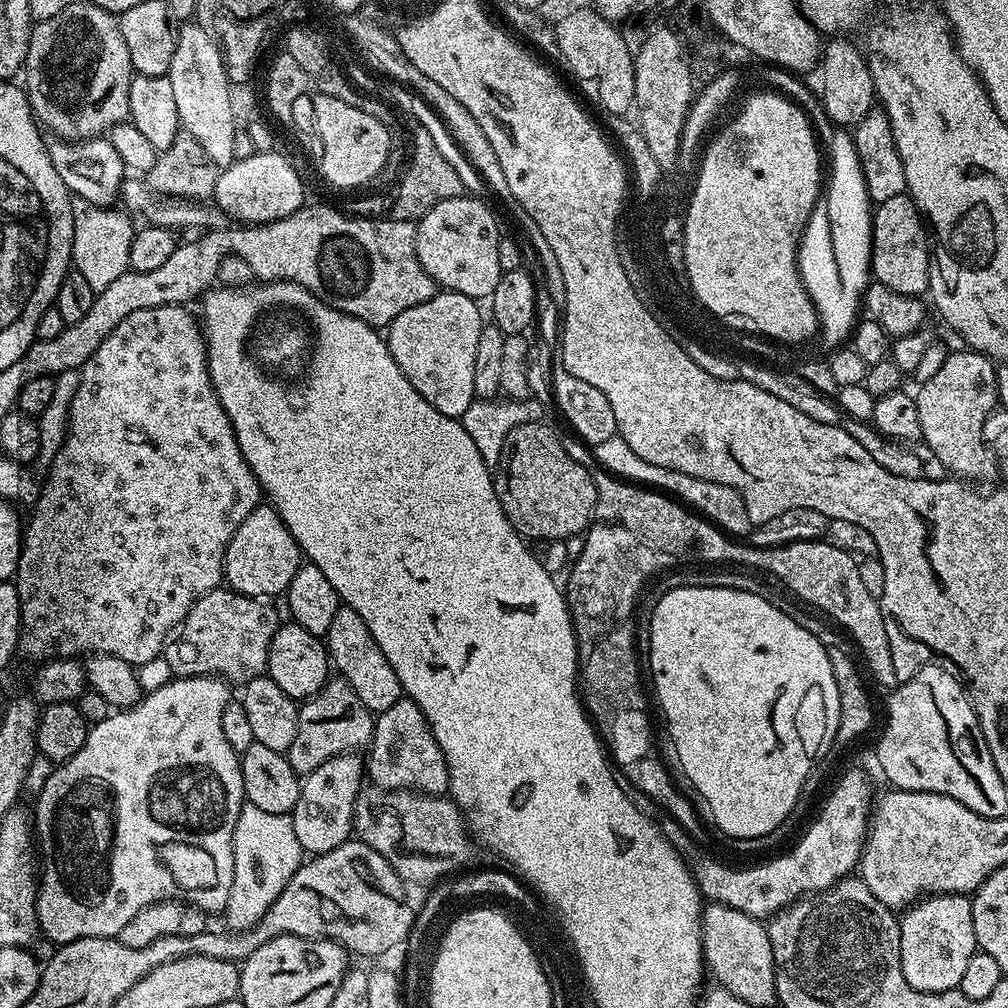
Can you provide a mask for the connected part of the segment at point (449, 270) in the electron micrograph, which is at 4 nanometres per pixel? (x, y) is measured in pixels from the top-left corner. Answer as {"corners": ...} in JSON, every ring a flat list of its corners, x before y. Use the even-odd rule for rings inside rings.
{"corners":[[468,194,443,200,416,224,416,253,426,274,441,289,466,294,477,302,483,301,483,296,491,297,502,275,498,266,502,233,495,214,482,200]]}

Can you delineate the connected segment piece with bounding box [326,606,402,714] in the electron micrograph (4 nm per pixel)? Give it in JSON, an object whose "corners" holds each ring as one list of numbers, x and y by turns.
{"corners":[[342,606,338,614,334,614,334,622,330,622,326,637,326,647,335,671,336,668,340,671,337,672,339,679,351,686,354,694,362,698,362,706,366,706,372,713,390,710,390,706,402,698,398,674,394,674,390,662,386,662,386,654,382,654,378,642,374,642,374,634,370,634,366,622,362,622,353,608]]}

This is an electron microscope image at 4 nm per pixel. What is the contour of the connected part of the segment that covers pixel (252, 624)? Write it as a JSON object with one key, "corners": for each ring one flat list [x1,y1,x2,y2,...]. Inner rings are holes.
{"corners":[[227,586,215,588,202,598,198,598,198,602,194,602,190,614,186,614,184,623,180,625,174,639,162,653,163,659,170,662,173,677,218,676,229,682,237,680,237,685,243,686,249,680,265,675,268,671,270,642,278,627,276,612,268,604,271,603,255,596,243,596]]}

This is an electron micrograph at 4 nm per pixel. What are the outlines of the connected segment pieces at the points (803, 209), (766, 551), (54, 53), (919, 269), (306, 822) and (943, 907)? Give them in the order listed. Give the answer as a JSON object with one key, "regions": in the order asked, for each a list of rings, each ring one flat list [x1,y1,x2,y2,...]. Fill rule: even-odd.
{"regions":[[[761,91,757,96,750,97,748,104,741,106,740,113,720,133,717,131,707,141,706,151,701,155,698,165,700,177,696,180,696,189,690,192,692,199,690,202,690,215,688,215,688,221,682,227,682,248,684,244,682,259,685,274,691,284,696,284,698,296,704,299,716,314,730,314,734,318,747,320,757,333,762,334,762,332,765,332,766,335,773,336,776,340,789,340,790,343,796,344,799,340,810,339,812,335,815,337,818,332,816,308,808,296,807,288,800,277,797,252,800,248,800,239,804,228,811,216,812,208,815,207,816,201,819,200,822,193,822,176,820,180,820,154,822,158,822,148,818,143,818,136,808,116,805,115,799,104,793,103,788,97,777,94,775,91]],[[605,470,593,471,592,476,594,486,597,487,595,515,601,521,620,524,670,558,685,556,688,560,709,560,707,563,712,566,731,562,776,576,797,601,811,606,852,635,853,642,860,647,878,683,887,686,897,683,896,660,892,657,892,640,888,637,890,624,881,601,872,597,860,573,861,565,857,557,838,550,838,546,828,543,824,538,783,544,781,548,754,548,747,542,729,538,711,520,663,491,617,478]],[[70,2,62,14,33,23,29,50,22,69,22,84,37,121,47,131,49,128,53,137,69,142,94,140,103,137,113,124,125,123,129,119,133,75,130,50,126,50,126,38,122,38,117,13,108,12,91,2]],[[903,194,876,204,872,213,871,262,875,283,898,294,923,297,928,292,931,269,930,232,912,197]],[[356,754,335,756,322,762,322,766,309,776,303,777,300,797,290,815,294,834,298,834,298,842,305,853,329,852,339,844,345,844,353,835,354,802,366,780,365,761,358,757]],[[954,892,928,894,917,899,899,917,899,922,900,961,906,982,910,982,910,986,919,992,951,992,959,989,962,974,972,955,978,951,971,899]]]}

